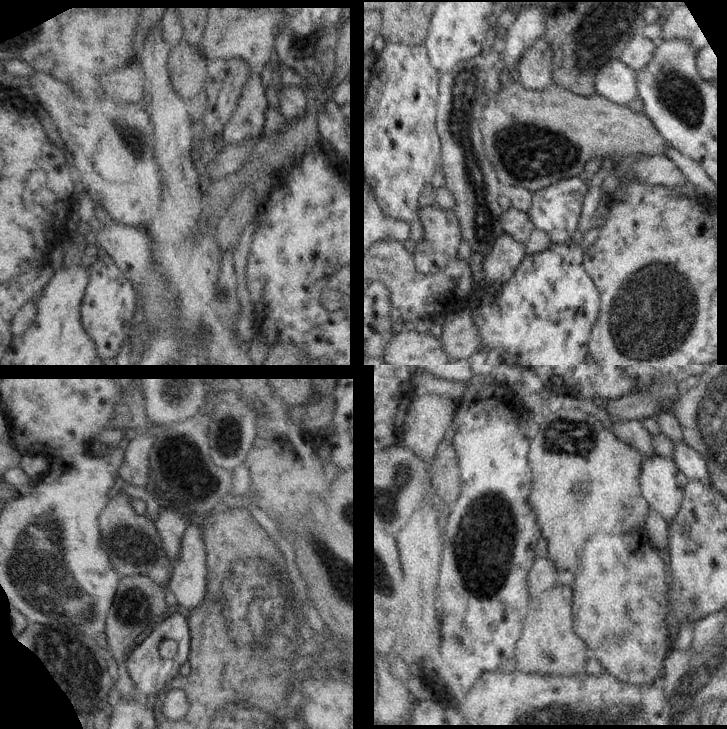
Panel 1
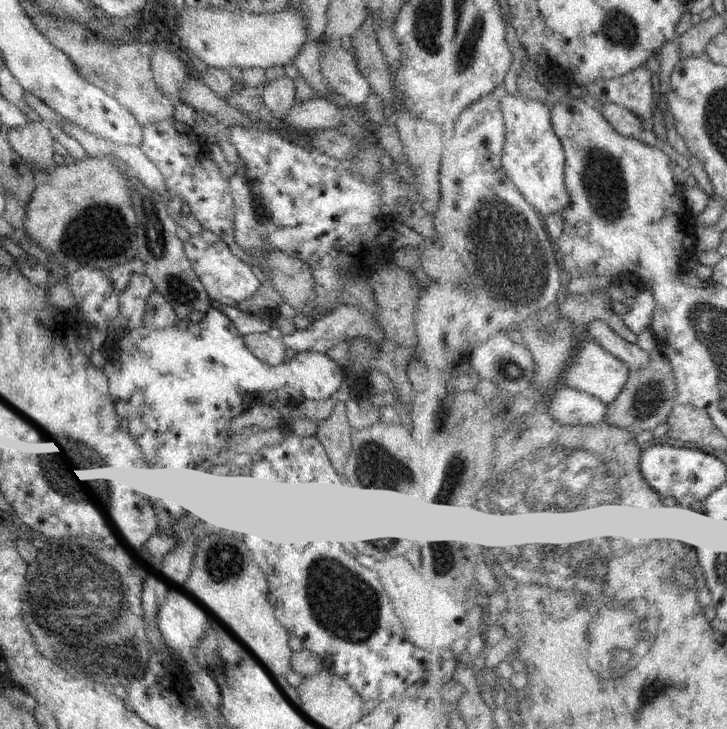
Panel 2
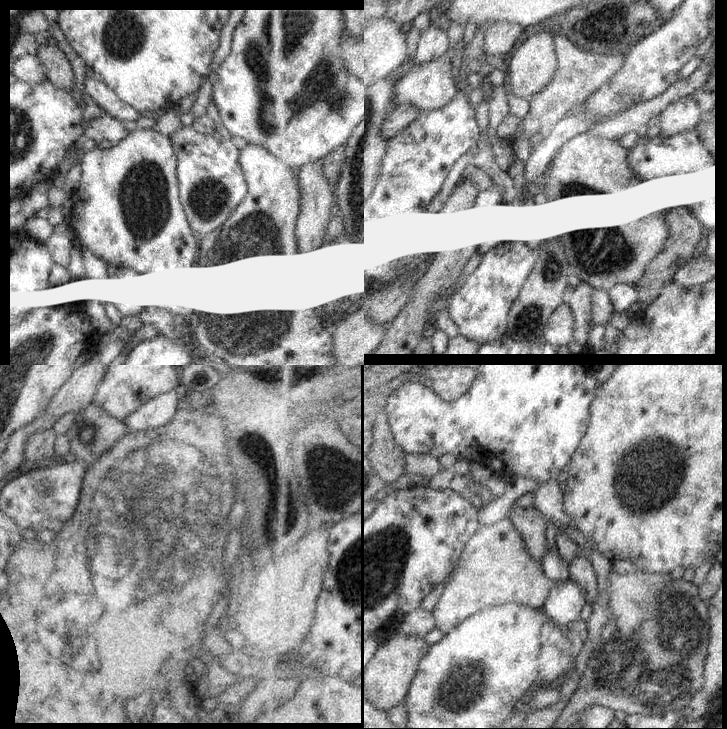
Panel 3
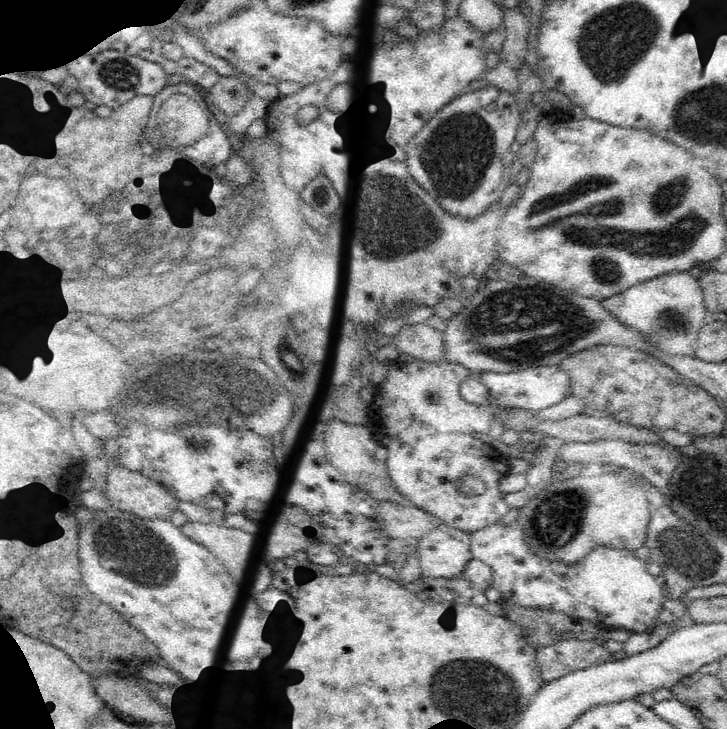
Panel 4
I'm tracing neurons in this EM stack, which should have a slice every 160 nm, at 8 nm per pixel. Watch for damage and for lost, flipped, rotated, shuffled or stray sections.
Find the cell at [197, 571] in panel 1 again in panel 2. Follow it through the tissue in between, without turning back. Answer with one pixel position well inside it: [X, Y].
[573, 405]

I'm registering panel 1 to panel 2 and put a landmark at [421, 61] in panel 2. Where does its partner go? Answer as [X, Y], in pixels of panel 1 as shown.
[158, 161]

